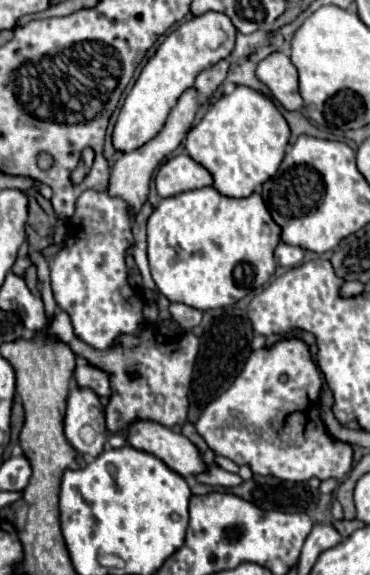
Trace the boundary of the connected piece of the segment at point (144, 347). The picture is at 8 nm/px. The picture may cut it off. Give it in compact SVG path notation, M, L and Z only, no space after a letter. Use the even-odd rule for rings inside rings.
M57 312L53 316L51 332L55 338L67 342L77 356L83 356L85 360L89 360L89 364L103 368L111 374L113 396L109 398L109 406L105 408L107 432L111 434L125 432L137 420L153 420L167 428L187 422L191 376L199 354L199 338L195 334L187 332L181 338L177 338L175 344L157 344L153 326L143 326L143 334L139 338L121 336L117 348L99 352L75 338L71 320L65 312ZM129 374L139 374L139 376L129 378Z

